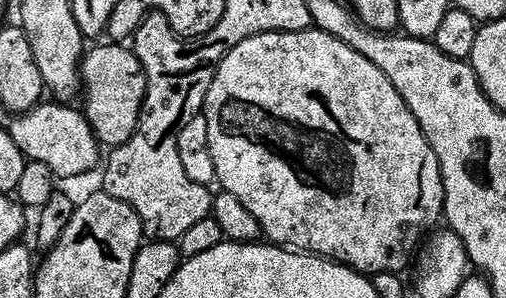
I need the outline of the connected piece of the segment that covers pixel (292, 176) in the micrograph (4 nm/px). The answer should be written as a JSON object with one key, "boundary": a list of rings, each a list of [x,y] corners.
{"boundary":[[[312,27],[302,32],[264,32],[255,34],[239,46],[229,49],[223,62],[217,68],[211,90],[205,99],[203,121],[205,120],[205,140],[209,143],[209,156],[213,159],[213,168],[217,171],[217,180],[224,191],[235,194],[247,210],[251,210],[255,222],[259,222],[266,241],[286,250],[296,250],[302,254],[324,256],[327,260],[336,260],[354,268],[370,278],[384,272],[404,273],[404,268],[414,263],[415,253],[422,247],[423,241],[431,230],[443,220],[445,211],[445,187],[441,177],[439,158],[435,158],[435,150],[427,142],[415,114],[407,110],[407,102],[391,86],[391,78],[375,66],[375,62],[367,62],[363,54],[351,50],[339,38],[331,38],[323,30]]]}

